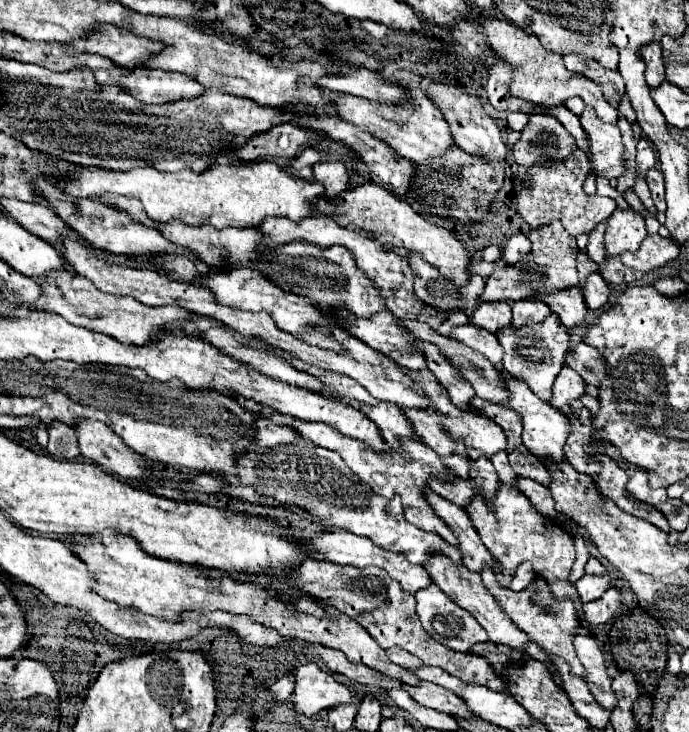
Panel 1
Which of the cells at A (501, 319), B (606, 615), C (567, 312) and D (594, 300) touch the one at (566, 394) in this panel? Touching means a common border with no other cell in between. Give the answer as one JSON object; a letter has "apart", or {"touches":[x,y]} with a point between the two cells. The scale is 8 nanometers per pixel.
{"A":"apart","B":"apart","C":"apart","D":"apart"}

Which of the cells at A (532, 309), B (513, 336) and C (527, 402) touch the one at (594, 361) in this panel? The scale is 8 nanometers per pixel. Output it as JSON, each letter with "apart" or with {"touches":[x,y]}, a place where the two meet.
{"A":"apart","B":{"touches":[566,355]},"C":"apart"}

